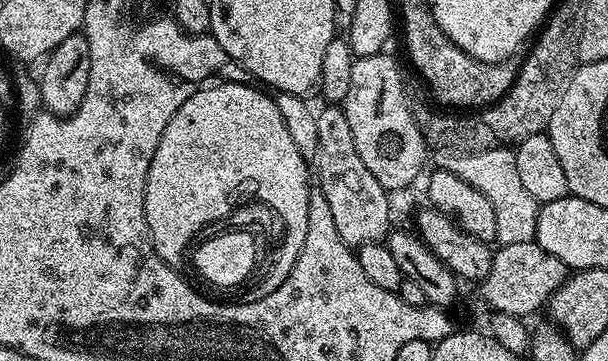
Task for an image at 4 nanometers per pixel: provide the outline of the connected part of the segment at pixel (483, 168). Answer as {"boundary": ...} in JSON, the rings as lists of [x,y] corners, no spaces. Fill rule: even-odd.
{"boundary":[[[498,145],[492,147],[491,150],[480,151],[477,154],[455,153],[447,155],[441,165],[444,170],[455,173],[469,185],[479,189],[491,202],[491,207],[495,210],[495,241],[499,245],[519,244],[522,241],[532,242],[534,240],[540,204],[537,204],[520,181],[512,148]]]}

